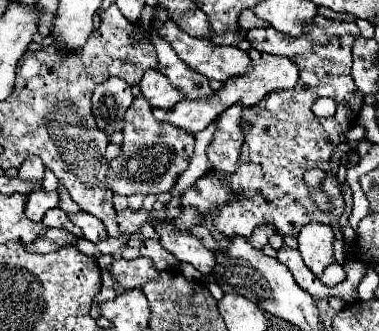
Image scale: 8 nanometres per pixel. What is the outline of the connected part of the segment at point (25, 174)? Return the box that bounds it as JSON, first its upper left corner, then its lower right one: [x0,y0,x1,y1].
[18,156,44,182]

